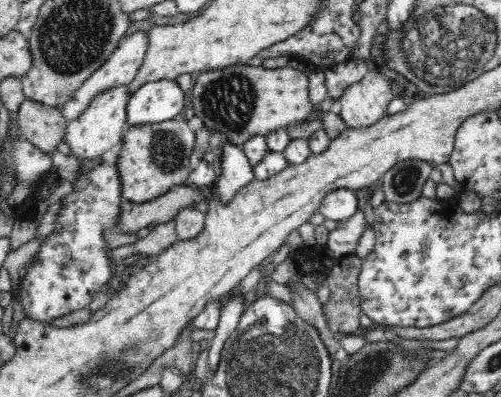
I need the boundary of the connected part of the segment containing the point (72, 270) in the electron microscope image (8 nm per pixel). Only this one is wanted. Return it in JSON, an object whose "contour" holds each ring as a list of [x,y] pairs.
{"contour":[[[100,163],[89,174],[81,175],[73,188],[75,192],[61,200],[63,212],[55,224],[55,230],[47,236],[41,251],[37,253],[42,263],[29,267],[19,292],[25,316],[47,325],[52,318],[86,308],[91,296],[101,291],[99,288],[111,276],[107,259],[107,252],[111,249],[104,242],[101,230],[116,229],[114,220],[122,198],[116,168]]]}

